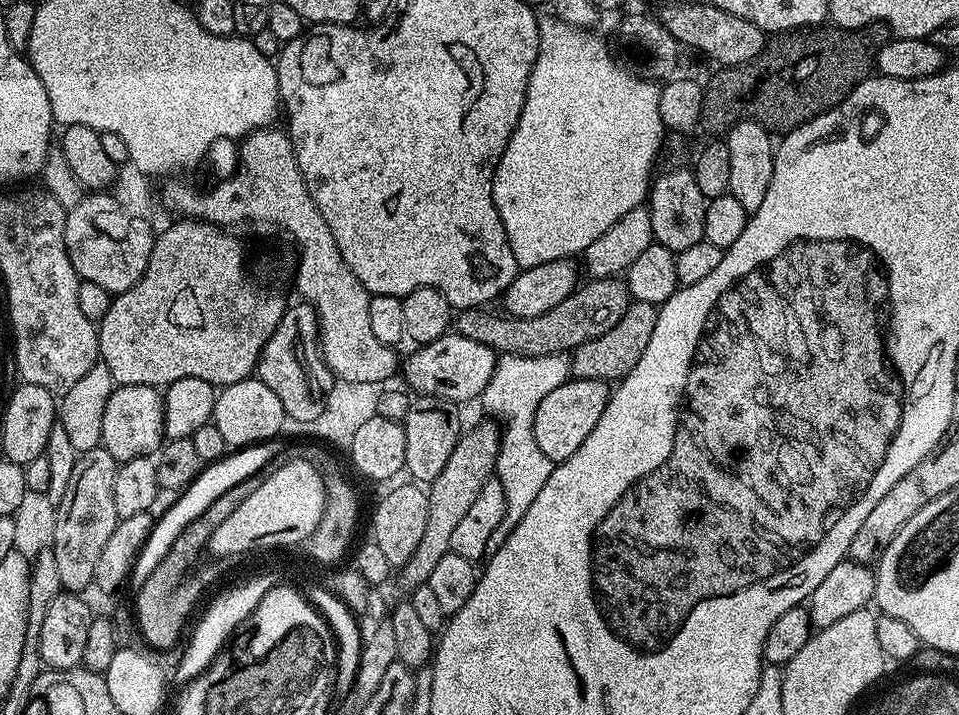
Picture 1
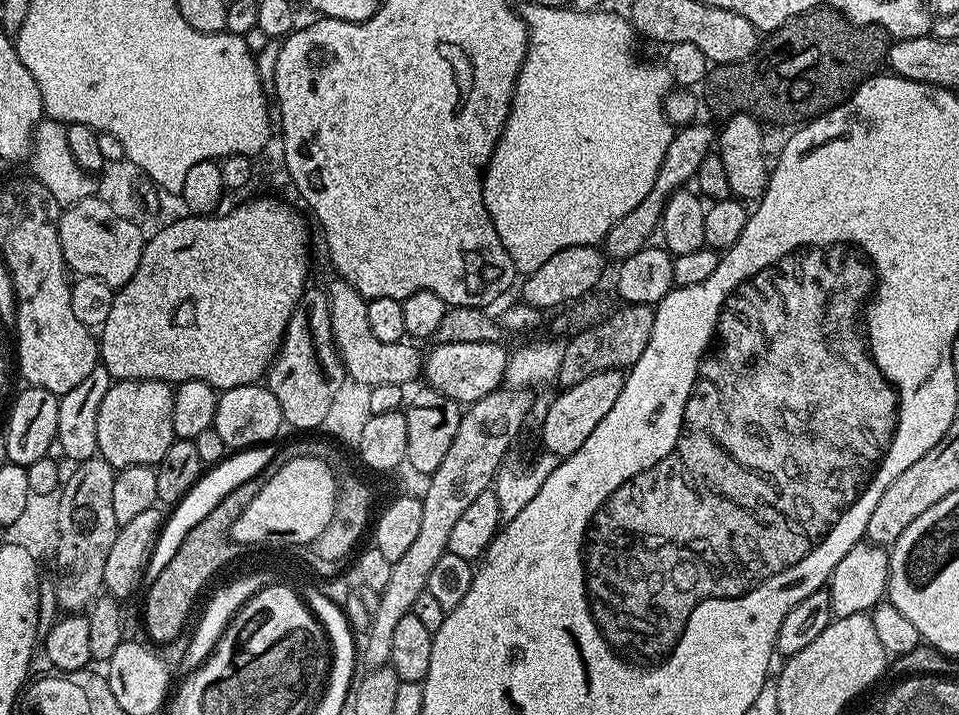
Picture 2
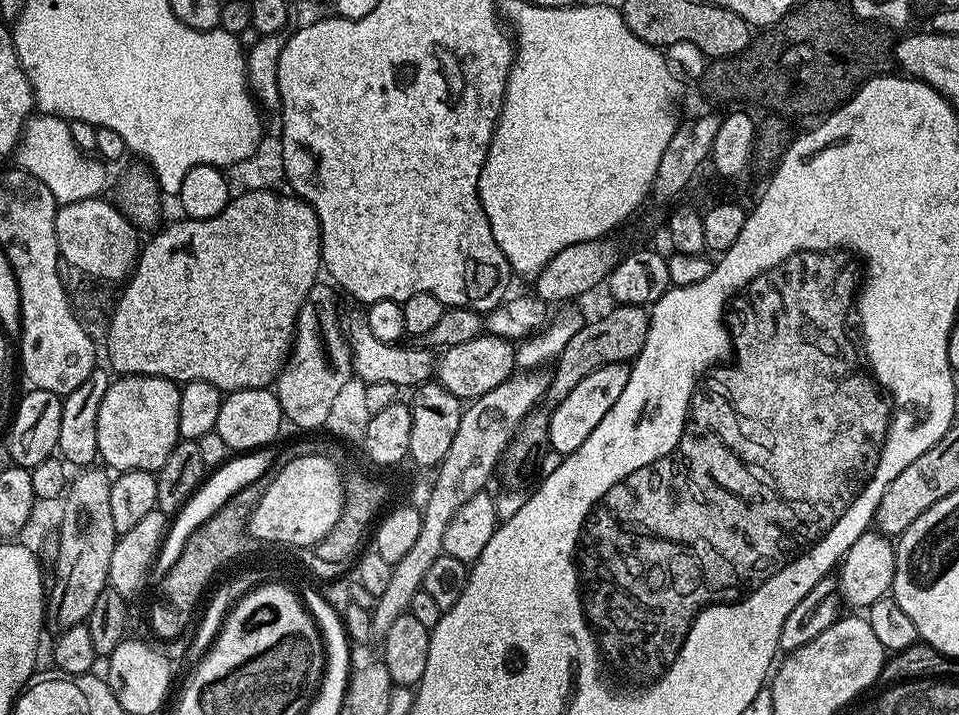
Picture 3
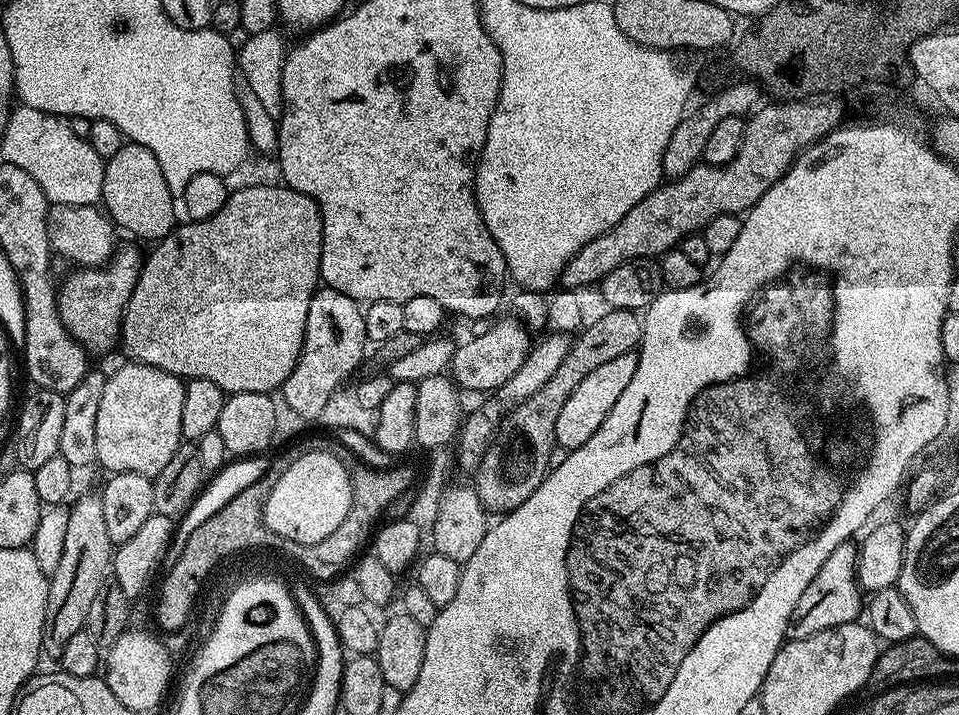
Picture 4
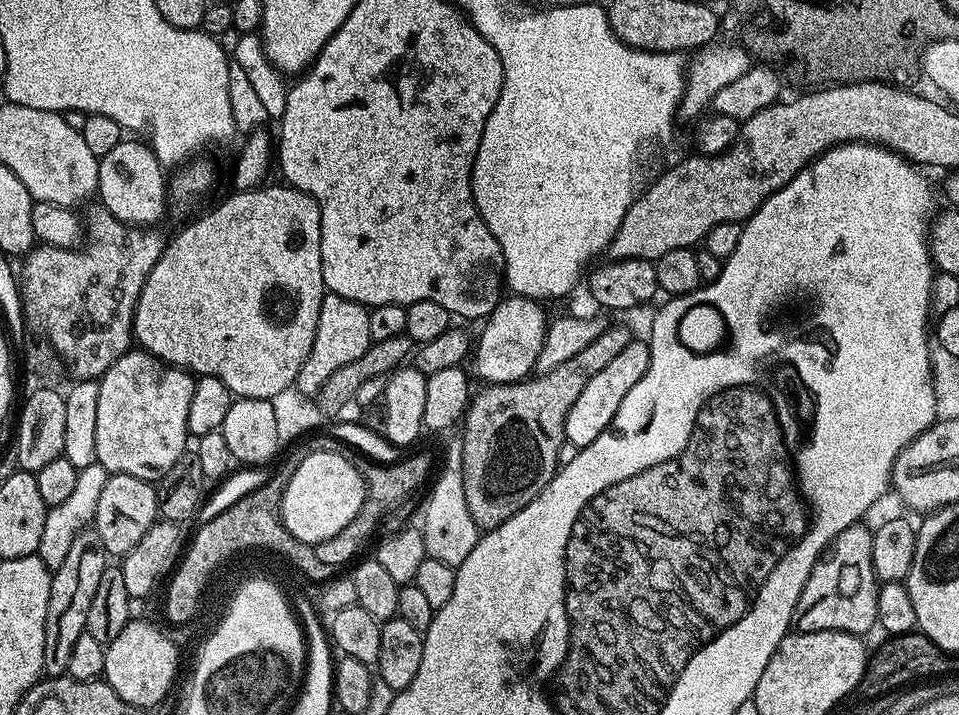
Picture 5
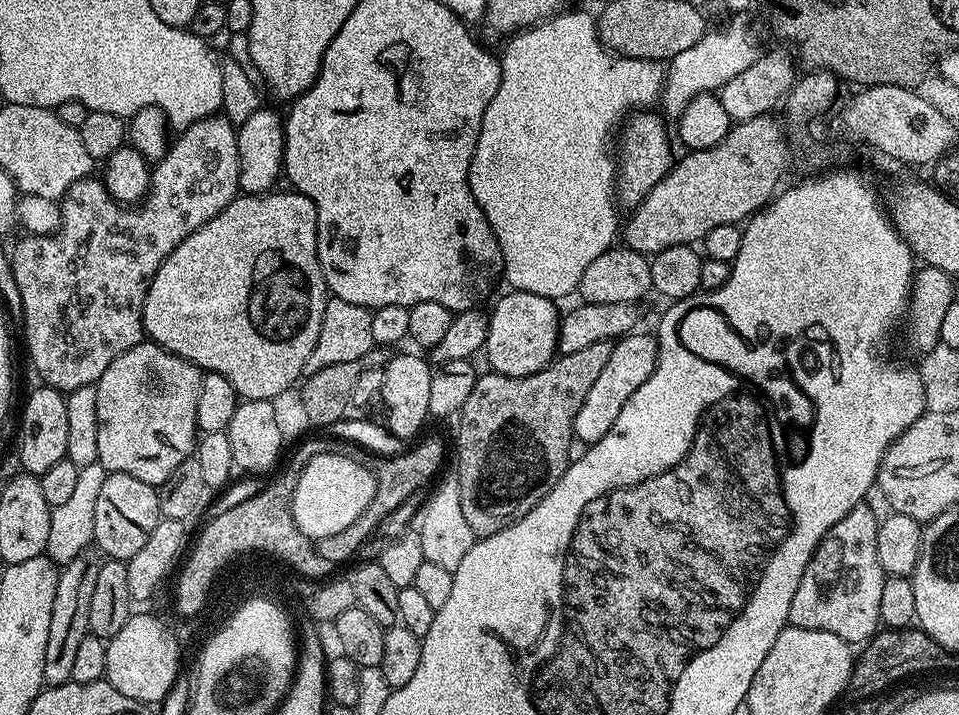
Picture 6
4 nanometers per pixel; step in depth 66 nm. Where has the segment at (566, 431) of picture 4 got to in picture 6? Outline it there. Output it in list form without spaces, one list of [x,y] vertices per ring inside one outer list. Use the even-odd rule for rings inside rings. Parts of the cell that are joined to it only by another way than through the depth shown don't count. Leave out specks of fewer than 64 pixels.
[[[633,331],[613,343],[610,358],[606,362],[606,366],[602,366],[602,374],[598,374],[594,386],[590,386],[586,398],[582,398],[582,406],[578,406],[572,434],[579,443],[581,440],[584,446],[596,444],[607,432],[612,430],[618,414],[622,414],[622,406],[626,406],[626,402],[634,394],[634,390],[638,390],[638,386],[642,386],[642,382],[646,382],[646,378],[650,378],[650,374],[654,374],[656,337],[649,333],[647,336],[646,333],[640,331]]]

